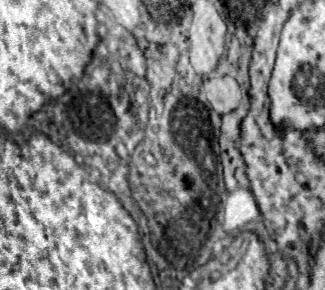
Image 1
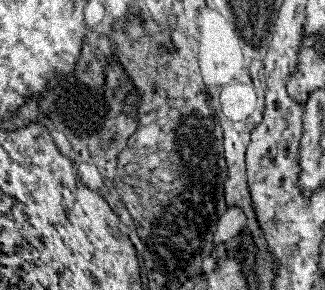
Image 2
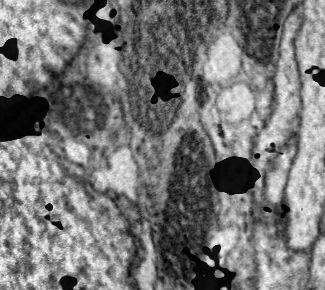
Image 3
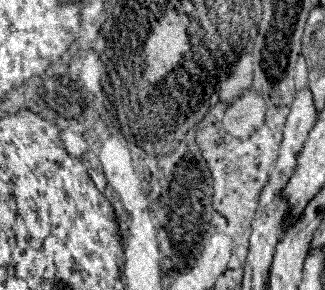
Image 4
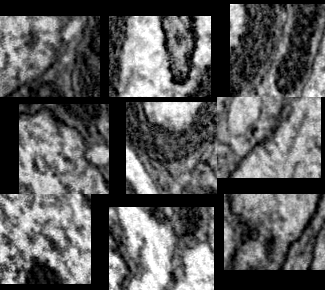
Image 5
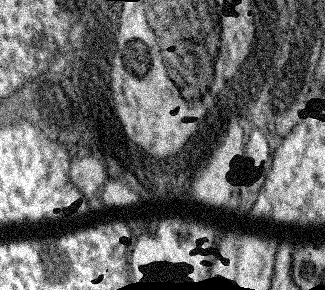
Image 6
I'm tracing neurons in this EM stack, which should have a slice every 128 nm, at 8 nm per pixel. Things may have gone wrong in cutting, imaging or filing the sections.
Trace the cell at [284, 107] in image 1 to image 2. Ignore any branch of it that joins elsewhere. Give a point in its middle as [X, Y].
[314, 72]

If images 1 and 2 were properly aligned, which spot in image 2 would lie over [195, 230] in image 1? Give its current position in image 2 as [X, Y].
[189, 224]

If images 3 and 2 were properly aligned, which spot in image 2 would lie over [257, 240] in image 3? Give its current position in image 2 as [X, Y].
[259, 236]

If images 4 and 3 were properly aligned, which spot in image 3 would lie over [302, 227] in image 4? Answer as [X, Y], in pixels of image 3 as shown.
[305, 233]

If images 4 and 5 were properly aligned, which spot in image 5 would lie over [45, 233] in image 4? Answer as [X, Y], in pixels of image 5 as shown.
[25, 221]

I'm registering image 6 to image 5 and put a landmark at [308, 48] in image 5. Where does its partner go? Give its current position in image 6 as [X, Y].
[298, 59]

